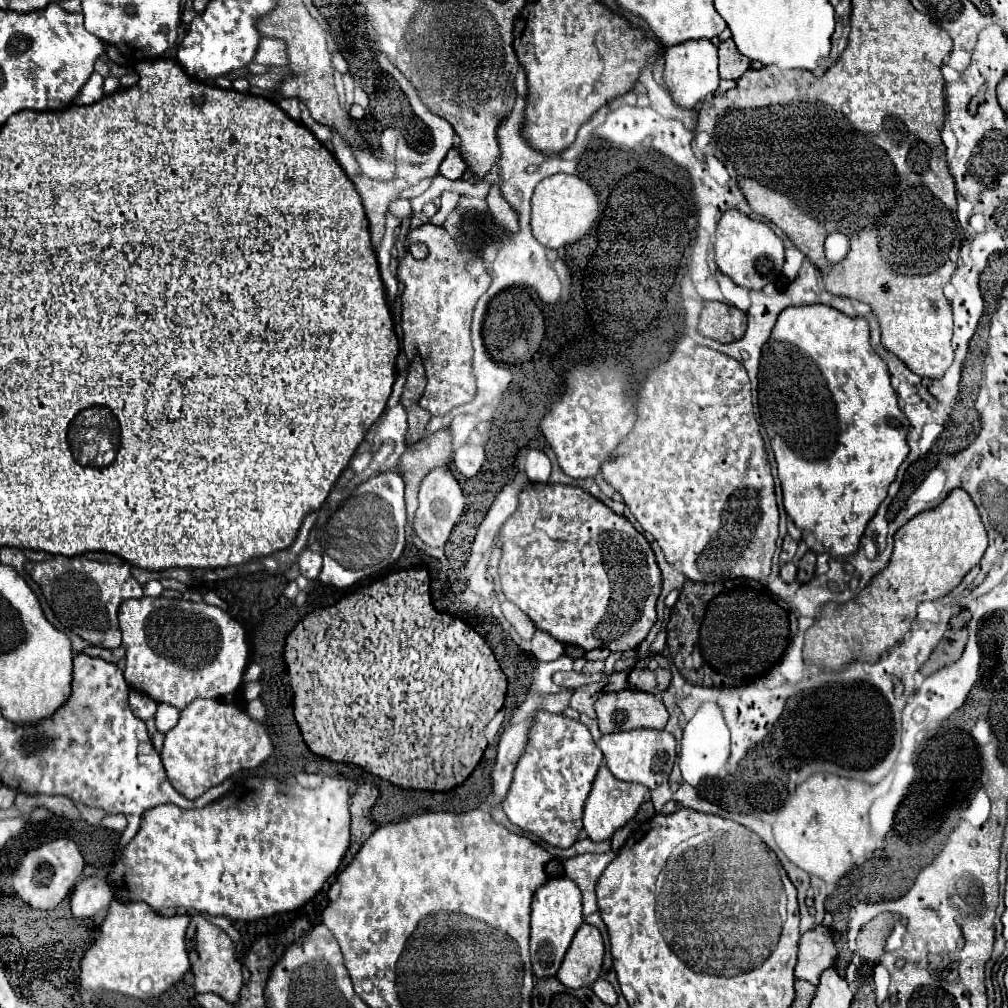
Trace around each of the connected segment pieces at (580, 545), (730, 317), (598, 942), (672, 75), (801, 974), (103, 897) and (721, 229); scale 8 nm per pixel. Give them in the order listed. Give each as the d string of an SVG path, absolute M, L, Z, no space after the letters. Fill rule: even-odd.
M529 482L519 494L515 514L503 524L497 538L503 550L499 560L501 590L539 630L583 650L607 648L625 652L637 648L647 638L657 620L655 604L661 594L661 570L649 542L625 516L615 514L579 486Z
M705 302L699 316L699 332L719 342L733 342L743 336L747 328L747 314L723 302Z
M581 924L557 970L557 980L567 988L591 986L599 978L603 954L605 946L599 930L591 924Z
M687 40L675 46L667 46L663 50L665 58L665 70L663 80L669 88L671 100L681 108L695 108L697 102L701 102L707 94L713 94L719 86L719 74L717 74L717 48L709 40Z
M819 924L805 932L799 940L799 960L795 966L795 978L811 984L819 982L819 974L835 964L837 950L827 926Z
M83 878L71 894L71 912L75 918L93 918L109 908L113 896L111 886L103 878Z
M727 210L715 230L715 262L737 286L747 290L761 290L767 282L775 280L783 268L783 240L759 220L749 218L739 210Z

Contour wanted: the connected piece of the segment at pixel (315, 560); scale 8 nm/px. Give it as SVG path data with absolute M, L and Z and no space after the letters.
M305 550L299 556L299 568L301 568L301 574L305 578L315 580L319 576L319 570L321 570L321 554L317 554L313 550Z

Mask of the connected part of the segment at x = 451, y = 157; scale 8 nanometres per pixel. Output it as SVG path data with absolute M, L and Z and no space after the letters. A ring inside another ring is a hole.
M451 148L443 160L443 164L439 166L439 174L449 178L449 180L457 180L465 174L467 170L467 162L463 158L463 154L459 152L459 148Z

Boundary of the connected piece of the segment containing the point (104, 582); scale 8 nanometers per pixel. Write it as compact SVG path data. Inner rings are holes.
M85 552L73 558L53 556L51 560L35 562L35 564L27 562L25 570L39 584L45 600L49 602L57 620L65 628L69 628L71 632L75 632L93 646L101 646L101 648L121 646L121 630L117 620L119 604L127 598L143 596L141 584L131 576L129 562L109 552ZM87 626L91 630L85 630Z

